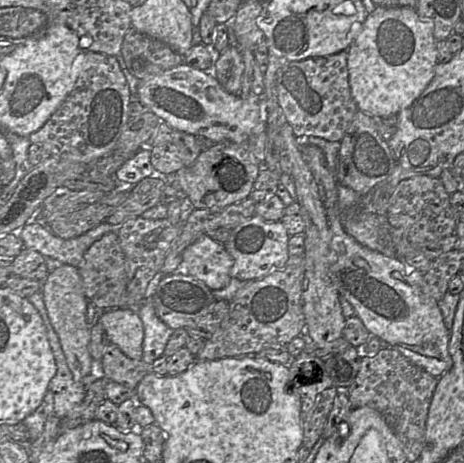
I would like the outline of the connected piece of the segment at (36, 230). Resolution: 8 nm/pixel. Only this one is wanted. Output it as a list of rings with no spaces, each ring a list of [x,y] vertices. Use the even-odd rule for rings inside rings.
[[[32,220],[19,230],[18,235],[24,248],[35,250],[44,258],[51,258],[59,264],[79,268],[88,248],[113,230],[114,228],[104,221],[80,237],[65,240],[54,235],[41,221]]]

